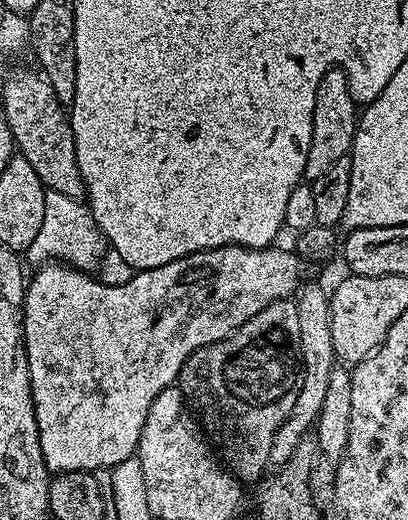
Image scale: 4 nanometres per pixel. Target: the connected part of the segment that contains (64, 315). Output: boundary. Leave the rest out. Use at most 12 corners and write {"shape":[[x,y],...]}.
{"shape":[[218,246],[44,264],[23,343],[52,475],[121,464],[197,348],[305,278]]}

